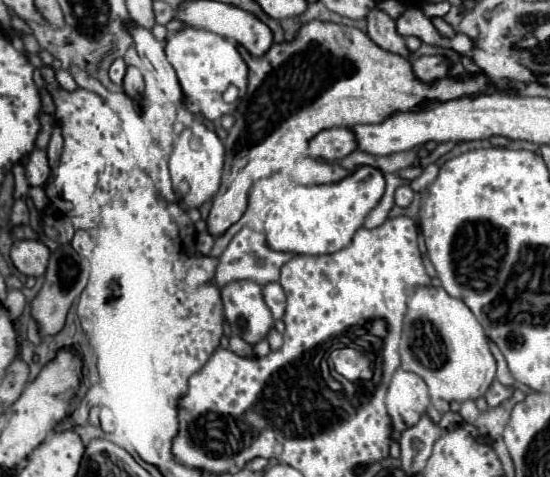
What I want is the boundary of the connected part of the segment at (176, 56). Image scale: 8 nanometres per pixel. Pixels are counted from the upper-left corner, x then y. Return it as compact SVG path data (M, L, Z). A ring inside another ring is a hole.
M183 28L181 32L173 34L167 38L167 60L177 72L177 78L181 82L183 94L185 94L185 108L191 114L203 116L207 120L219 120L225 114L233 114L237 104L227 104L223 102L223 92L227 86L235 84L241 94L245 94L247 88L247 64L241 58L237 46L229 42L227 38L213 34L209 30L199 30L199 28Z

